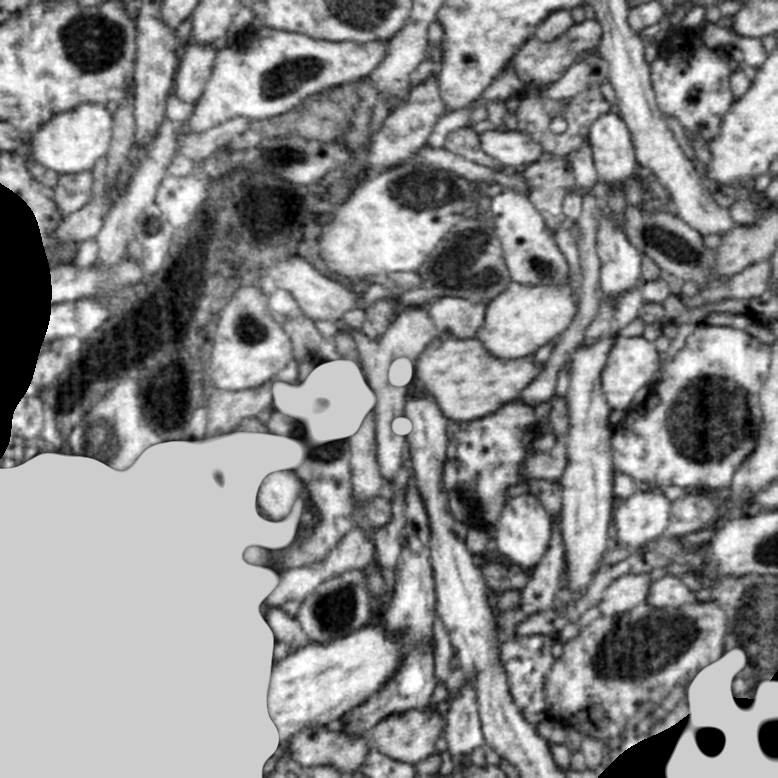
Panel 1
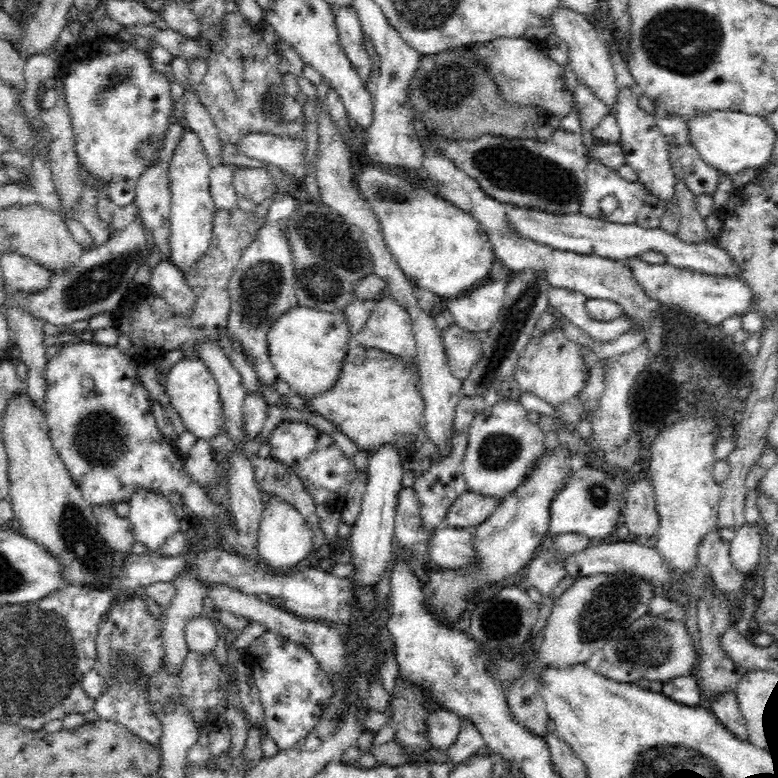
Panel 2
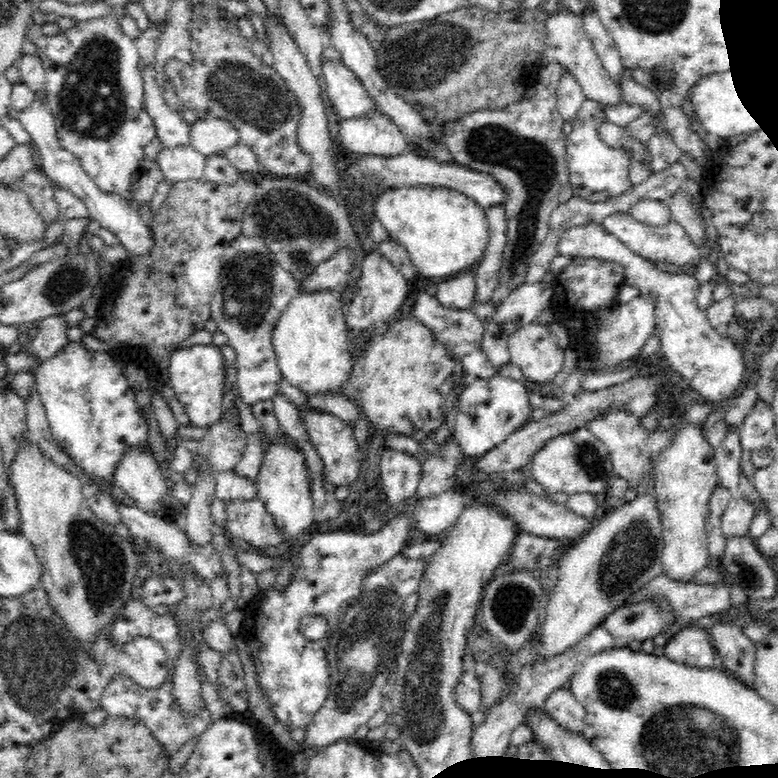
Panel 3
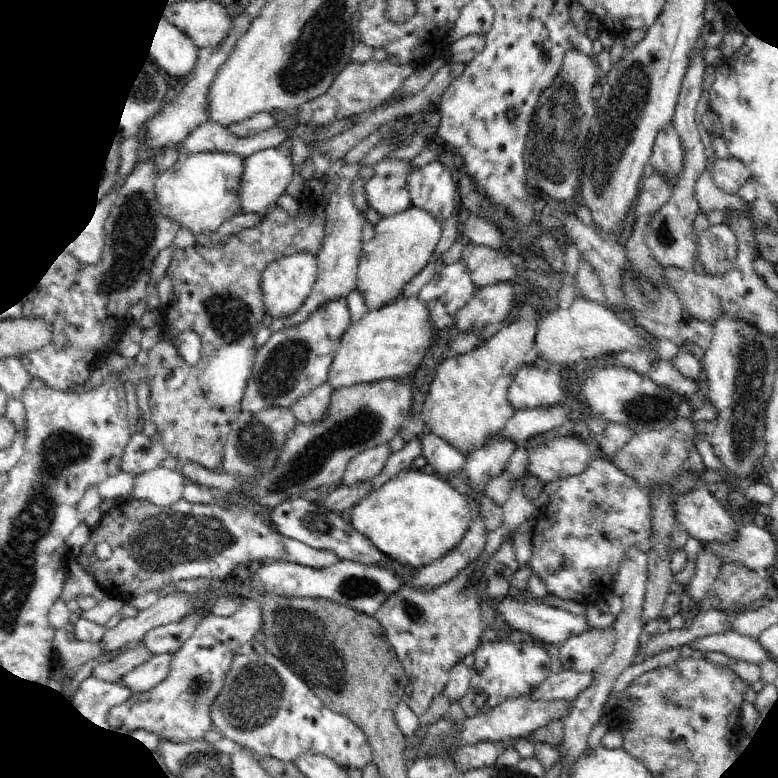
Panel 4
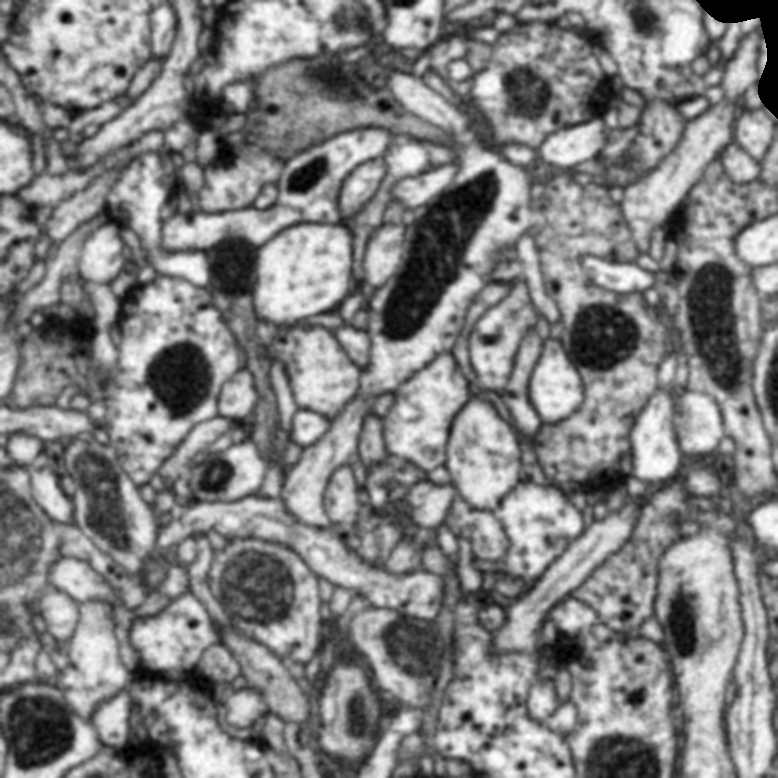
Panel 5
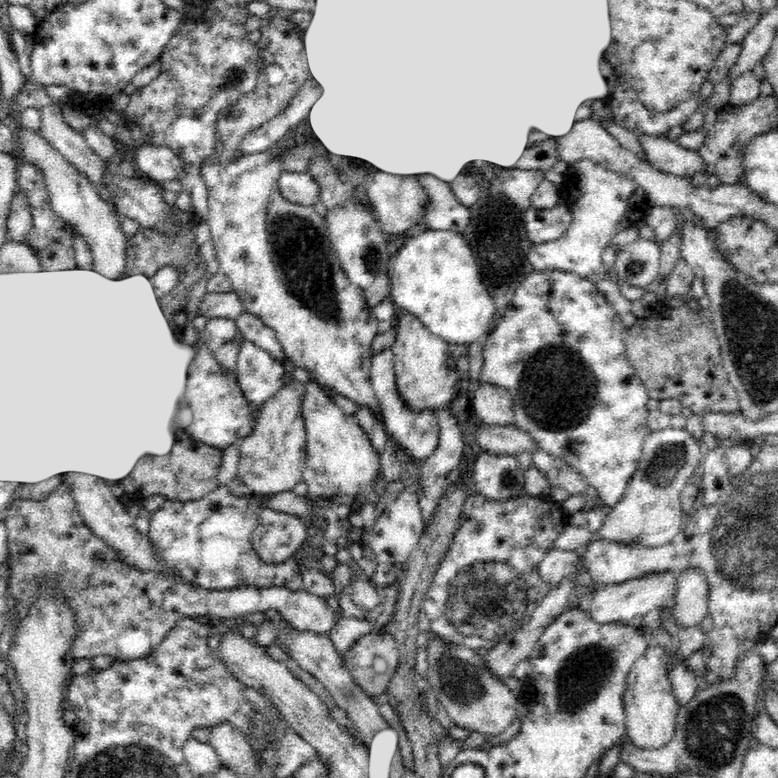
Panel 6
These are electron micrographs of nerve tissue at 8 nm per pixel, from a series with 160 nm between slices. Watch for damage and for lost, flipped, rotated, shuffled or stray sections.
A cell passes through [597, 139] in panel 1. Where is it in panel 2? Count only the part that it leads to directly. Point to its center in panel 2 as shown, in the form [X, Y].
[192, 207]

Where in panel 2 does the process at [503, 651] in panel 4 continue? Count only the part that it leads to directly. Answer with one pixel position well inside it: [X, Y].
[600, 181]

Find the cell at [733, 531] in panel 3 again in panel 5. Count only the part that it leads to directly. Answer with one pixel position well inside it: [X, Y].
[78, 580]

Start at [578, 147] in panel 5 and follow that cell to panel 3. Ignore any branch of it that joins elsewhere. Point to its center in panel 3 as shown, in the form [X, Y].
[213, 137]

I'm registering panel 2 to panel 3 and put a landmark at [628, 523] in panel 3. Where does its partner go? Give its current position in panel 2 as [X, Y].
[627, 560]

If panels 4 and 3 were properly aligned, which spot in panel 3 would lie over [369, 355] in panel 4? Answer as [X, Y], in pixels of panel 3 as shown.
[322, 354]

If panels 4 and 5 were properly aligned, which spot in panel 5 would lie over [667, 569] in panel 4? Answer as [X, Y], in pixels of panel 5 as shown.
[94, 360]

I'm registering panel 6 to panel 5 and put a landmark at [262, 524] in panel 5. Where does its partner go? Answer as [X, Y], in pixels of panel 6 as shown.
[477, 540]

